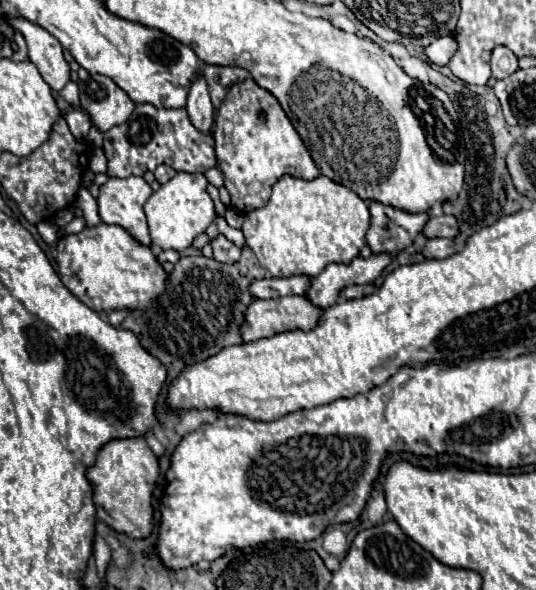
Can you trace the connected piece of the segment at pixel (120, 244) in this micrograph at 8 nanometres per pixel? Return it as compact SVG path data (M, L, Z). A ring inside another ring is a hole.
M98 224L58 240L58 274L64 286L94 312L144 310L156 304L168 284L168 272L150 246L140 244L122 226Z

